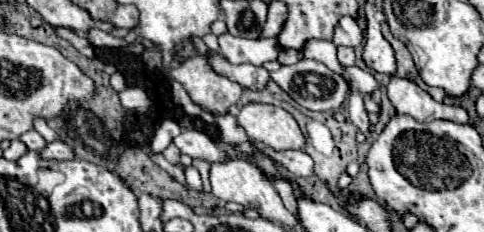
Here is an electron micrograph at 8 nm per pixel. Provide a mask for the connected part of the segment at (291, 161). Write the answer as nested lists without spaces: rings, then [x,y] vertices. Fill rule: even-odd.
[[[266,149],[268,155],[272,155],[280,165],[284,165],[292,175],[296,177],[310,177],[314,161],[304,151],[272,151]]]

